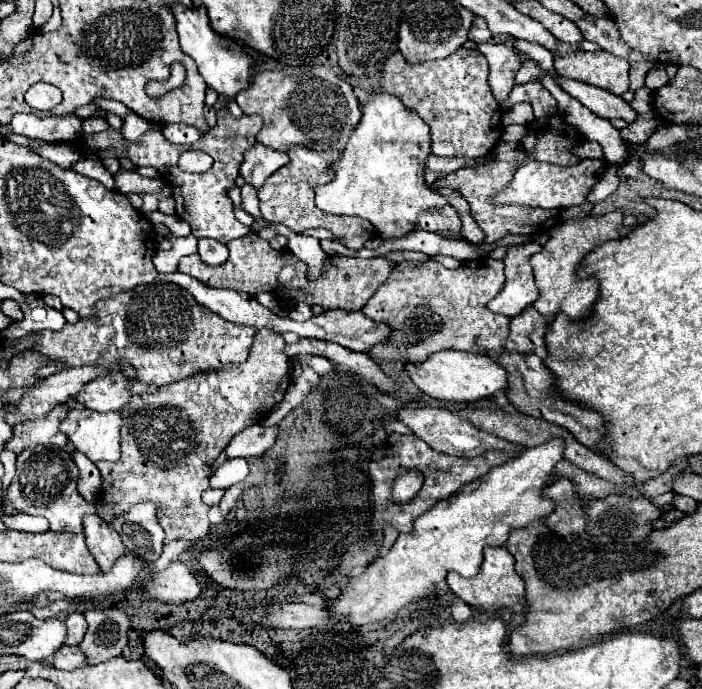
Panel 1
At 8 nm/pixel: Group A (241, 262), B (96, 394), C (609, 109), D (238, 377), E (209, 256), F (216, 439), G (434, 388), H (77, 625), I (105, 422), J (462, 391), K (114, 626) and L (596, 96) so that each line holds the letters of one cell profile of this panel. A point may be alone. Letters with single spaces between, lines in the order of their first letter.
A
B
C L
D F
E
G J
H
I
K

